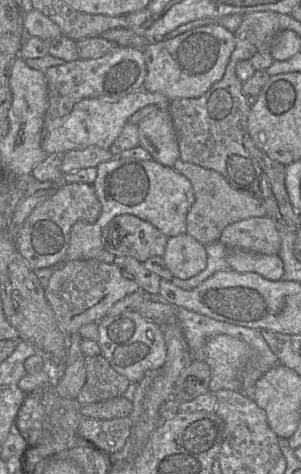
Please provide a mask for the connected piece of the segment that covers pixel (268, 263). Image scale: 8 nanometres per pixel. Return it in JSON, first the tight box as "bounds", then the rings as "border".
{"bounds":[226,249,284,281],"border":[[[229,249],[226,258],[232,270],[253,272],[271,281],[279,281],[284,274],[283,261],[276,255],[260,254],[242,249]]]}

